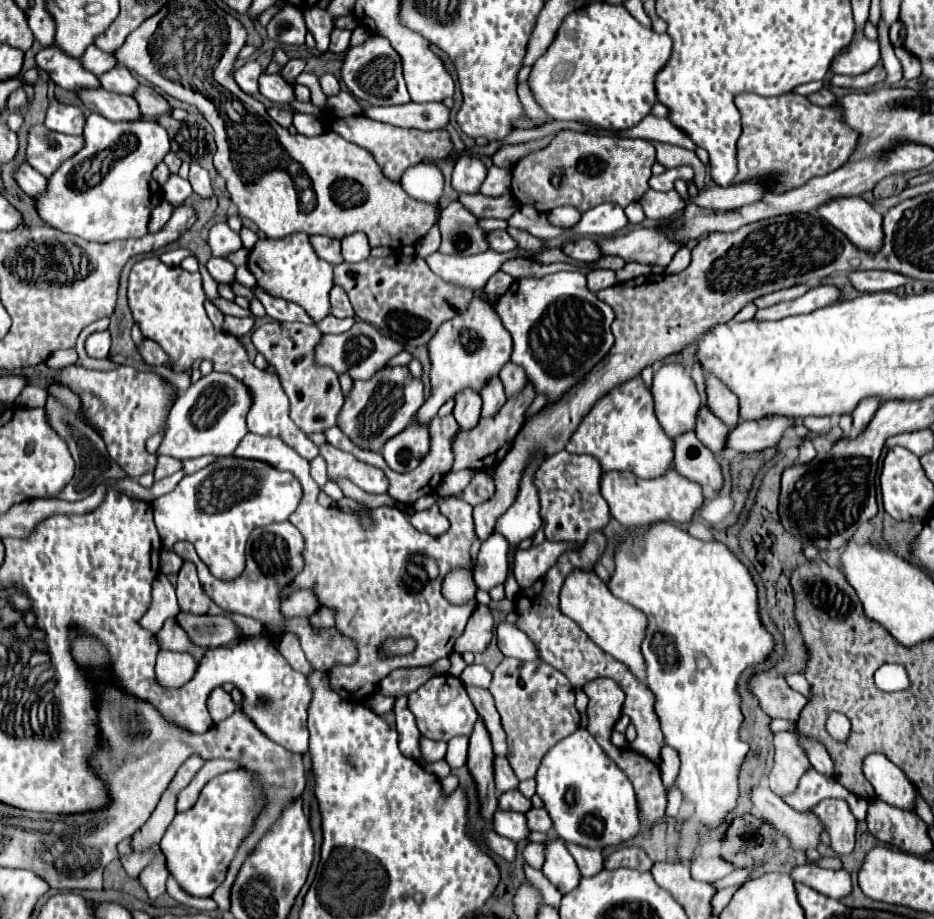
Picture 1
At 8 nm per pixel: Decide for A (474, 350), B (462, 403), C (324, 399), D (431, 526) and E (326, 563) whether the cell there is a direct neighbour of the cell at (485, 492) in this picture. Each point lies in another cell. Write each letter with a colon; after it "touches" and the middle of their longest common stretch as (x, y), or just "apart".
A: apart
B: apart
C: apart
D: apart
E: touches (464, 500)

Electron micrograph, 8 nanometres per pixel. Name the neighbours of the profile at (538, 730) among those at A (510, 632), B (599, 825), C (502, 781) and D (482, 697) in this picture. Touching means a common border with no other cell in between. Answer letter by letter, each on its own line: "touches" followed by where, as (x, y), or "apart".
A: touches (521, 659)
B: touches (553, 747)
C: touches (511, 769)
D: touches (500, 720)

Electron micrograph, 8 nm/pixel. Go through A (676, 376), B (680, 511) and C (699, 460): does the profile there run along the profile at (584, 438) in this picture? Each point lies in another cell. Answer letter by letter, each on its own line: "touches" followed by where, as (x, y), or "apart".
A: touches (656, 416)
B: touches (636, 474)
C: touches (671, 453)

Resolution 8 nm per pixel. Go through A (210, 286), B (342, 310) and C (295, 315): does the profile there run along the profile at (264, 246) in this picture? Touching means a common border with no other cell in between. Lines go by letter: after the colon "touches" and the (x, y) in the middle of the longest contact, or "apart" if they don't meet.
A: apart
B: touches (329, 300)
C: touches (288, 301)

